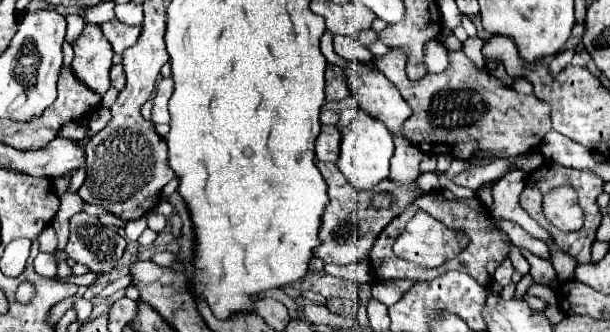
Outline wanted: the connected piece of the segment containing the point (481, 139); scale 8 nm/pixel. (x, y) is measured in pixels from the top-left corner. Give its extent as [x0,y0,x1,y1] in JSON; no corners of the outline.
[374,50,552,160]

